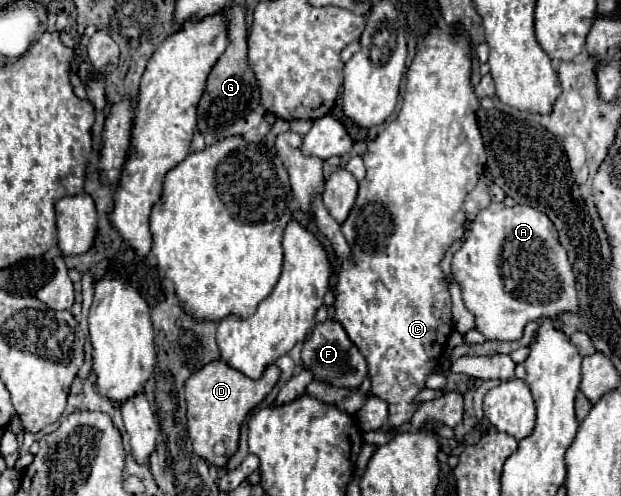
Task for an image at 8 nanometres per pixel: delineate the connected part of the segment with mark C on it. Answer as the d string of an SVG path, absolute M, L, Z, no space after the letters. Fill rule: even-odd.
M431 27L431 35L425 35L423 41L417 45L417 53L413 57L413 63L407 69L407 81L405 81L405 93L403 93L403 105L401 111L397 115L397 119L387 125L367 147L367 153L363 155L365 167L367 167L367 177L363 181L359 181L359 195L357 201L349 213L349 217L341 223L343 235L347 239L347 245L351 247L351 253L343 259L341 263L341 271L337 277L337 287L335 287L335 321L341 323L341 327L347 331L347 337L355 343L355 347L359 347L361 355L367 359L369 365L369 377L371 377L371 393L379 399L385 399L389 403L389 423L387 427L391 429L401 429L411 415L415 413L417 405L415 405L415 395L425 387L425 379L427 375L435 369L437 359L441 357L447 337L453 331L453 315L451 315L451 293L449 293L449 279L445 277L443 269L441 269L441 259L445 255L445 251L457 243L463 233L465 233L465 215L463 215L463 201L465 195L477 185L479 177L485 171L485 143L479 131L479 121L477 121L477 111L481 109L479 99L473 91L471 85L471 53L473 53L473 43L471 47L467 47L467 43L463 43L463 39L451 39L451 27Z

